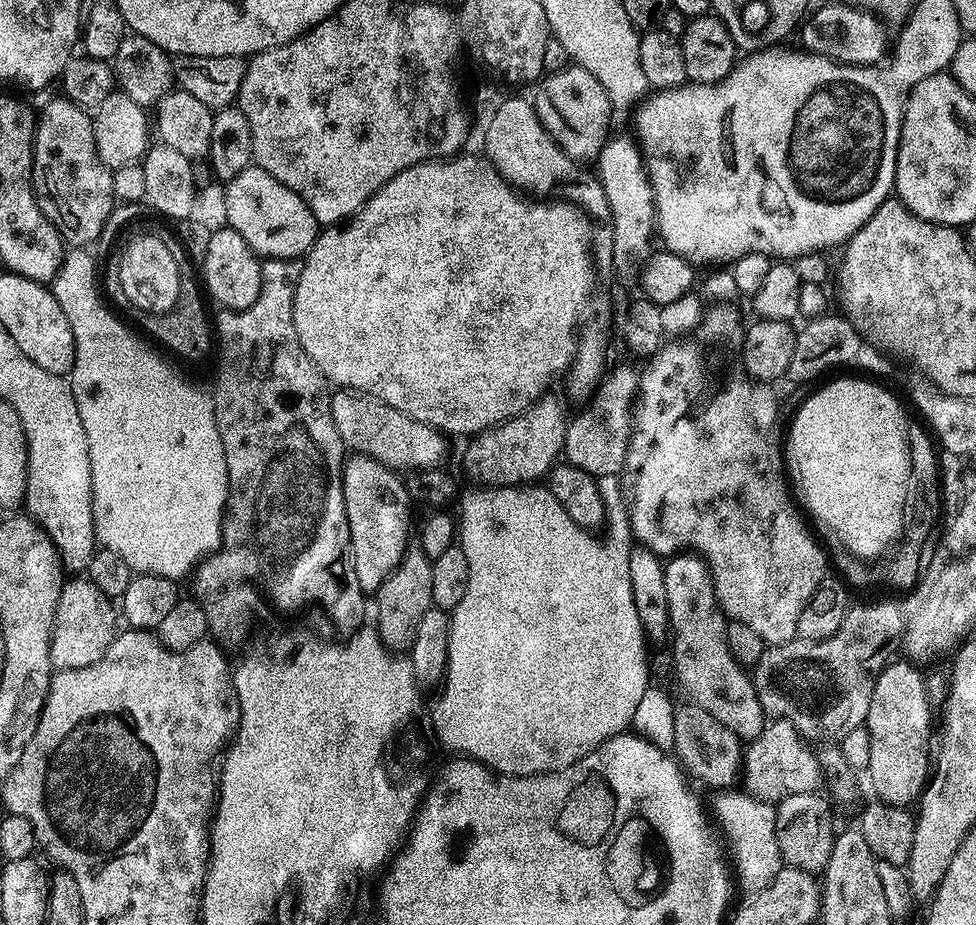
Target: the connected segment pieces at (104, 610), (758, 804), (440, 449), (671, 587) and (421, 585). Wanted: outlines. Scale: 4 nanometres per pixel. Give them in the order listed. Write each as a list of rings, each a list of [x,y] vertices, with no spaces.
[[[72,578],[60,590],[56,621],[52,627],[52,663],[57,669],[81,668],[98,662],[118,635],[116,620],[112,617],[114,604],[88,578]]]
[[[736,791],[727,793],[728,805],[718,809],[716,816],[720,819],[729,842],[740,851],[741,878],[752,887],[752,890],[759,890],[768,887],[782,867],[782,857],[777,842],[775,807],[769,801],[749,796],[747,791]]]
[[[351,390],[332,392],[332,413],[334,426],[345,449],[368,456],[393,470],[414,468],[435,468],[444,456],[444,440],[437,428],[426,426],[398,410],[383,404],[367,394],[357,394]]]
[[[676,554],[664,566],[664,605],[668,608],[668,627],[670,641],[672,640],[672,660],[676,663],[676,676],[682,687],[688,691],[687,699],[697,708],[706,710],[722,726],[726,726],[741,741],[756,740],[764,729],[766,717],[758,702],[758,694],[752,685],[752,677],[739,662],[730,654],[730,646],[726,642],[729,621],[724,609],[716,599],[716,588],[712,584],[712,574],[708,571],[707,563],[696,554]]]
[[[419,546],[409,547],[400,557],[400,561],[392,568],[392,572],[382,582],[380,589],[374,594],[376,600],[376,621],[374,627],[380,639],[390,648],[400,650],[413,638],[416,624],[428,608],[433,607],[430,574],[432,561]]]

